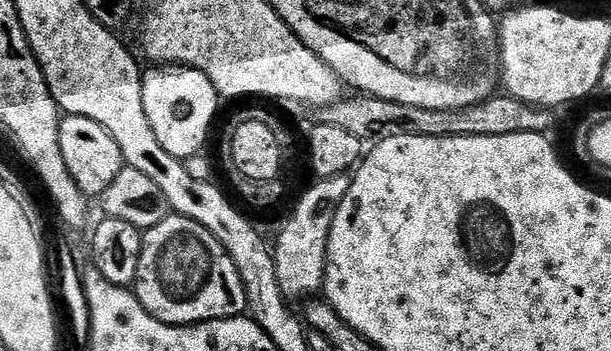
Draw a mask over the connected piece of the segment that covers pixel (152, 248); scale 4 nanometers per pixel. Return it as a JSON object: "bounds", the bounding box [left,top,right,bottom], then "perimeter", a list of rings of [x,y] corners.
{"bounds":[135,213,249,327],"perimeter":[[[176,213],[166,214],[159,225],[142,234],[135,294],[148,315],[173,327],[192,327],[194,323],[210,323],[216,319],[235,319],[244,316],[249,305],[235,261],[231,261],[223,245],[207,229]]]}

